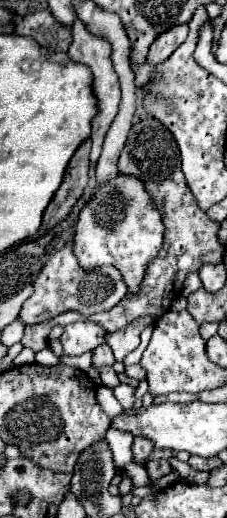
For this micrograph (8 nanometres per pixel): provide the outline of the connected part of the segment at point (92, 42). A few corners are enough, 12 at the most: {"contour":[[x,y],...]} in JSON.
{"contour":[[76,20],[68,56],[92,70],[98,114],[92,122],[90,166],[96,166],[120,84],[110,42]]}

